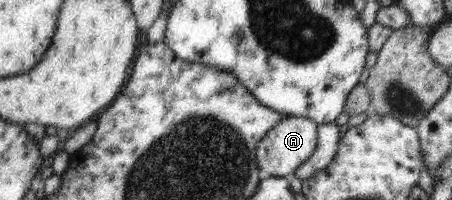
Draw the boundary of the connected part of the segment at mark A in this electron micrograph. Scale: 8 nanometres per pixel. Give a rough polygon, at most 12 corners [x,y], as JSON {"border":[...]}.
{"border":[[283,116],[257,142],[263,179],[285,177],[315,153],[318,123]]}

